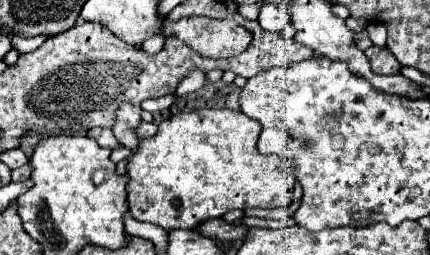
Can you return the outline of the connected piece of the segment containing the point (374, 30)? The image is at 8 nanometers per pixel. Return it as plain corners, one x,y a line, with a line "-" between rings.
369,23
369,25
365,27
365,31
369,33
369,39
373,41
373,45
385,47
385,39
387,39
387,29
385,29
385,25
381,25
381,23

